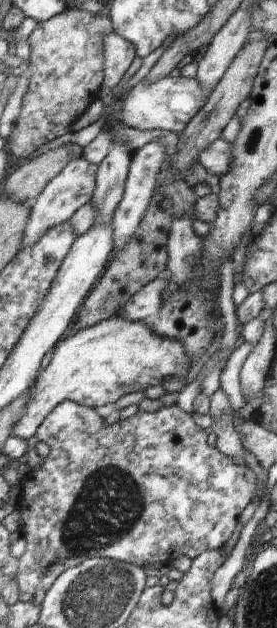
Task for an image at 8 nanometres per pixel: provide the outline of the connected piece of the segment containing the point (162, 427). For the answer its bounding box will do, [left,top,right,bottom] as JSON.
[16,400,258,603]

